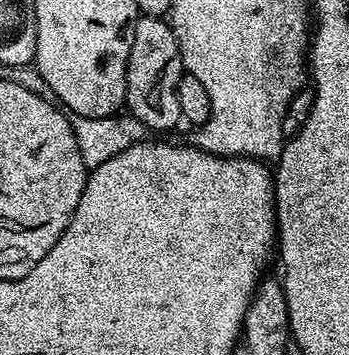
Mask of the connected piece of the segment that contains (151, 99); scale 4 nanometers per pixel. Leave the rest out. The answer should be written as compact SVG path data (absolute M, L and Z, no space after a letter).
M141 16L134 27L126 71L126 109L145 130L172 129L181 124L178 83L185 74L178 39L164 17Z

